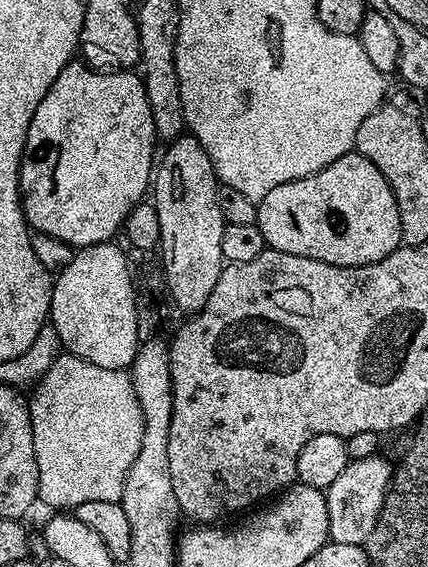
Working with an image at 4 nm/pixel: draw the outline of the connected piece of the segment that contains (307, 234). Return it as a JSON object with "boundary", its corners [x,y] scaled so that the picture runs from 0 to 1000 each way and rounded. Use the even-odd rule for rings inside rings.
{"boundary":[[[825,265],[720,314],[664,321],[645,328],[645,335],[626,335],[621,347],[600,354],[600,363],[603,404],[617,413],[629,436],[664,448],[738,455],[797,473],[829,473],[907,455],[907,448],[923,444],[939,430],[935,377],[916,328],[907,328],[897,307],[888,307],[860,279]]]}

